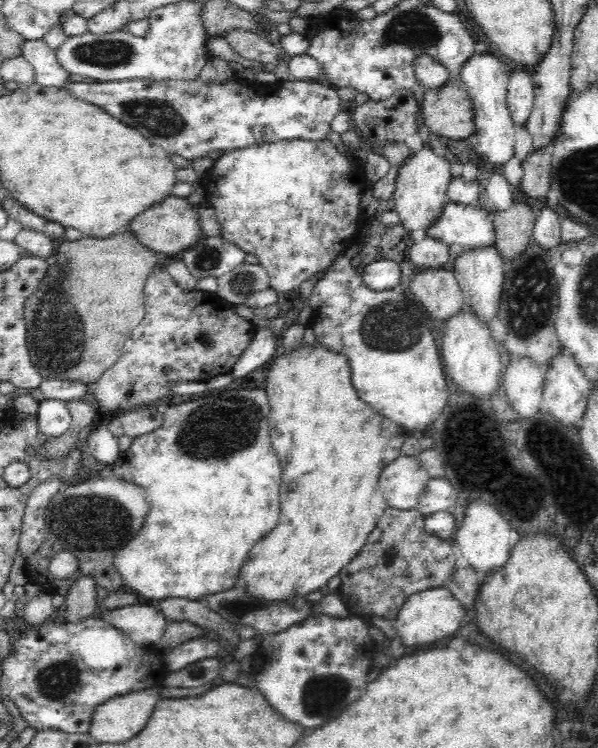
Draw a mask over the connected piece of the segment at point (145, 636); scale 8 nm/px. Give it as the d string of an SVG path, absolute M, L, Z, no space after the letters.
M128 605L108 609L103 620L127 635L141 647L152 645L162 639L167 618L155 606Z

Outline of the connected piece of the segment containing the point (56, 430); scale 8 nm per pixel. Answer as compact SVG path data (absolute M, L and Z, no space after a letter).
M54 399L39 401L37 424L45 436L59 437L66 432L70 423L71 412L67 401Z

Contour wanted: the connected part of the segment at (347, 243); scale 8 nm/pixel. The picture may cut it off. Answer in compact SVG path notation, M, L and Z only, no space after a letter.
M331 138L262 143L226 151L209 170L208 180L216 194L210 194L214 198L208 198L208 202L212 204L223 239L257 256L259 264L269 274L269 285L274 291L297 289L316 272L328 267L342 250L350 250L354 242L354 230L362 216L362 188L354 178L356 168L350 168L344 154L340 154L332 143Z

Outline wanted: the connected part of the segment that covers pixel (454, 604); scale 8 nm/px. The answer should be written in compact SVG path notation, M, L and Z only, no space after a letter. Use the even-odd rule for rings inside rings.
M442 585L411 595L392 622L396 634L406 646L428 646L448 638L454 630L458 630L465 611L465 607Z

